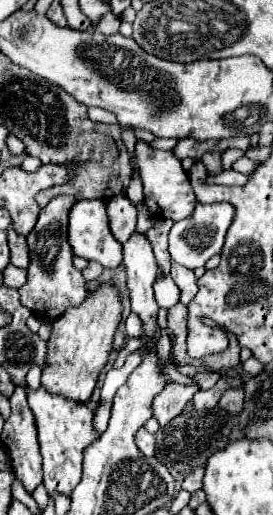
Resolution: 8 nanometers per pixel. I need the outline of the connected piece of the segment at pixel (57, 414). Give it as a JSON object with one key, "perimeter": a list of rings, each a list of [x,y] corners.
{"perimeter":[[[27,387],[27,399],[29,399],[29,407],[35,415],[35,425],[39,431],[39,445],[41,445],[43,471],[45,471],[43,485],[47,487],[47,493],[51,497],[55,497],[57,493],[71,495],[73,487],[81,479],[83,451],[89,443],[93,443],[99,437],[91,427],[93,411],[85,403],[77,403],[61,395],[53,395],[45,391],[43,387],[39,389]]]}

